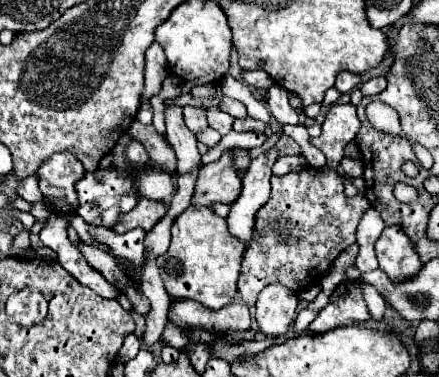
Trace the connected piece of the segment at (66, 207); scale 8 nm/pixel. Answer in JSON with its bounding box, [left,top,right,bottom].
[35,153,85,215]

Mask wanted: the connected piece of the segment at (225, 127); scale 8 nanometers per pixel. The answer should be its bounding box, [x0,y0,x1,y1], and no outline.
[207,107,233,133]

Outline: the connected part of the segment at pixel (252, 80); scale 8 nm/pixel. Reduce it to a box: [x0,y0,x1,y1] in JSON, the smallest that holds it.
[243,71,273,91]

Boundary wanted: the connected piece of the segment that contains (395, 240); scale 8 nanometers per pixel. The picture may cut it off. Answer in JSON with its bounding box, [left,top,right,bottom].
[375,227,423,283]

